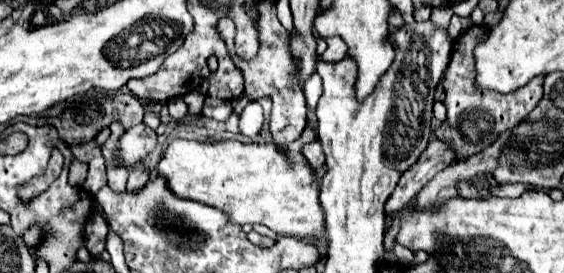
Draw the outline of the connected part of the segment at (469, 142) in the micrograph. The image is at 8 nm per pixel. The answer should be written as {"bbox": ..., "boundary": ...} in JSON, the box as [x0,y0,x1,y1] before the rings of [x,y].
{"bbox":[434,24,546,160],"boundary":[[[474,24],[466,32],[462,32],[454,40],[452,58],[450,58],[448,70],[444,74],[444,80],[442,80],[442,88],[446,92],[444,106],[448,110],[448,118],[444,124],[440,124],[434,130],[434,134],[438,140],[448,142],[456,150],[458,160],[468,158],[470,154],[478,154],[478,150],[484,150],[486,146],[490,146],[490,142],[494,142],[502,132],[506,132],[512,126],[516,126],[518,122],[522,122],[538,106],[538,102],[544,94],[542,82],[544,82],[546,74],[532,78],[520,90],[508,92],[508,94],[500,94],[494,90],[484,90],[484,88],[476,86],[476,66],[474,66],[474,54],[472,52],[488,36],[490,36],[490,30],[482,24]]]}

